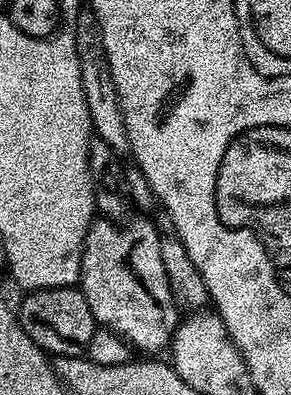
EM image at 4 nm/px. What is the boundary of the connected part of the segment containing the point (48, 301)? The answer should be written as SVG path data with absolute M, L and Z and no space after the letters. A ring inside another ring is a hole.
M79 286L30 291L23 297L25 299L18 306L20 324L45 353L52 357L85 354L90 337L94 337L98 324L90 313L90 305L86 305L86 297Z

